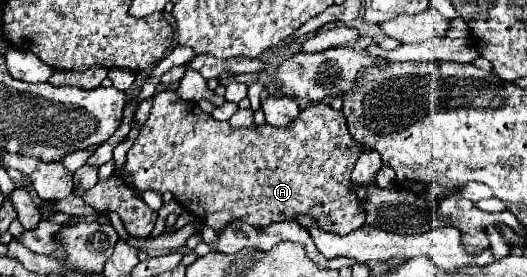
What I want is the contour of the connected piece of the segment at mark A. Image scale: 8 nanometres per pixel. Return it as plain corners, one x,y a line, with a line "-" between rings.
172,90
158,92
152,100
154,104
150,118
132,144
124,166
124,172
132,176
138,190
154,190
158,194
172,192
184,208
194,210
194,214
216,232
232,220
242,220
246,224
264,228
272,222
294,220
298,214
310,214
322,228
342,236
364,226
366,214
350,188
350,174
360,154
370,152
372,148
362,144
358,146
358,142
350,136
346,118
340,110
318,102
300,110
298,118
282,128
270,124
232,128
228,122
218,122
210,114
202,112
198,104
184,102

